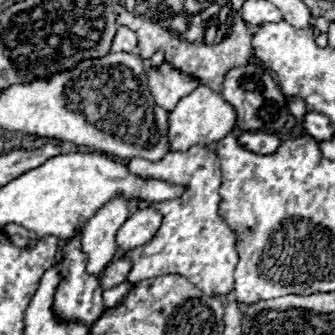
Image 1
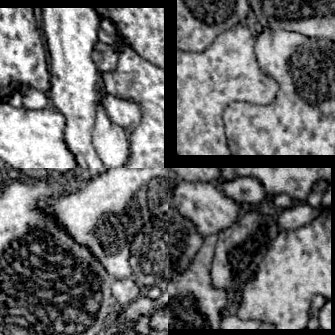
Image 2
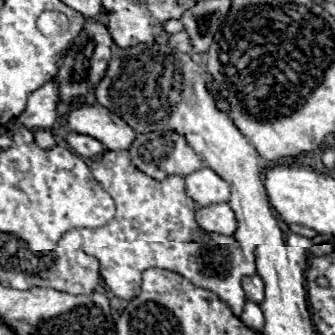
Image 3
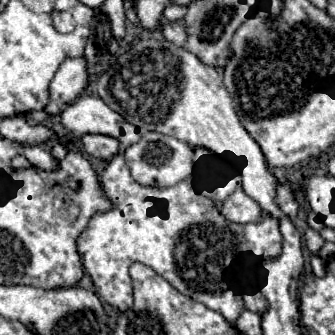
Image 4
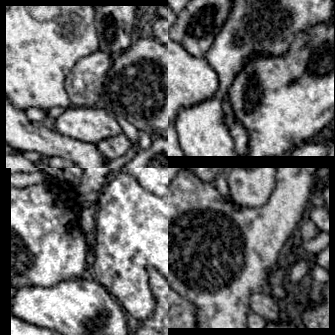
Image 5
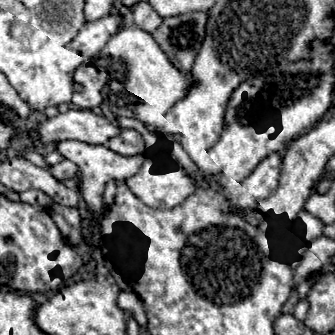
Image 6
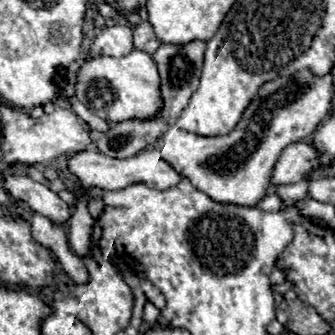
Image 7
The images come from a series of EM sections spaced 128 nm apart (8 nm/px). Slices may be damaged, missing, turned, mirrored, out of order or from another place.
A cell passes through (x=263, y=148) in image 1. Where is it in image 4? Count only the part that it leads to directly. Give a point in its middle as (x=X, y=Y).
(x=99, y=147)

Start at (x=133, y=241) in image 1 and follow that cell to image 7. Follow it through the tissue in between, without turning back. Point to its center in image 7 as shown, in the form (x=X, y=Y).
(x=295, y=162)

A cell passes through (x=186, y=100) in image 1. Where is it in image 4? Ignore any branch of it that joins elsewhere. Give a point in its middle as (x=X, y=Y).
(x=89, y=116)

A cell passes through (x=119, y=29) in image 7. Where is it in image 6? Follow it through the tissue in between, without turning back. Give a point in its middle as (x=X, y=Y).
(x=89, y=80)

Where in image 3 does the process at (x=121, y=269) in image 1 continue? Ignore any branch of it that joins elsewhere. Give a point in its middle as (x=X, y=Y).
(x=253, y=286)

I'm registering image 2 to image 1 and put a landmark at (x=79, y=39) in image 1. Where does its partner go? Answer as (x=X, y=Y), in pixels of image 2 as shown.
(x=74, y=291)

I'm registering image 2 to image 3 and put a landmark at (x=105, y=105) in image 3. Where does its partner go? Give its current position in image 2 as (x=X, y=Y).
(x=211, y=226)

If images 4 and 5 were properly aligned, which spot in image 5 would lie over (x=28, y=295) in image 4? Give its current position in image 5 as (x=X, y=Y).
(x=39, y=295)

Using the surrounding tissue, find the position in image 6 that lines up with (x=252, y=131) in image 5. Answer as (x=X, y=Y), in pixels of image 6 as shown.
(x=244, y=135)

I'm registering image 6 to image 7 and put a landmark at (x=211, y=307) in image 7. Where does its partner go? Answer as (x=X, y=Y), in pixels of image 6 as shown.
(x=216, y=328)

